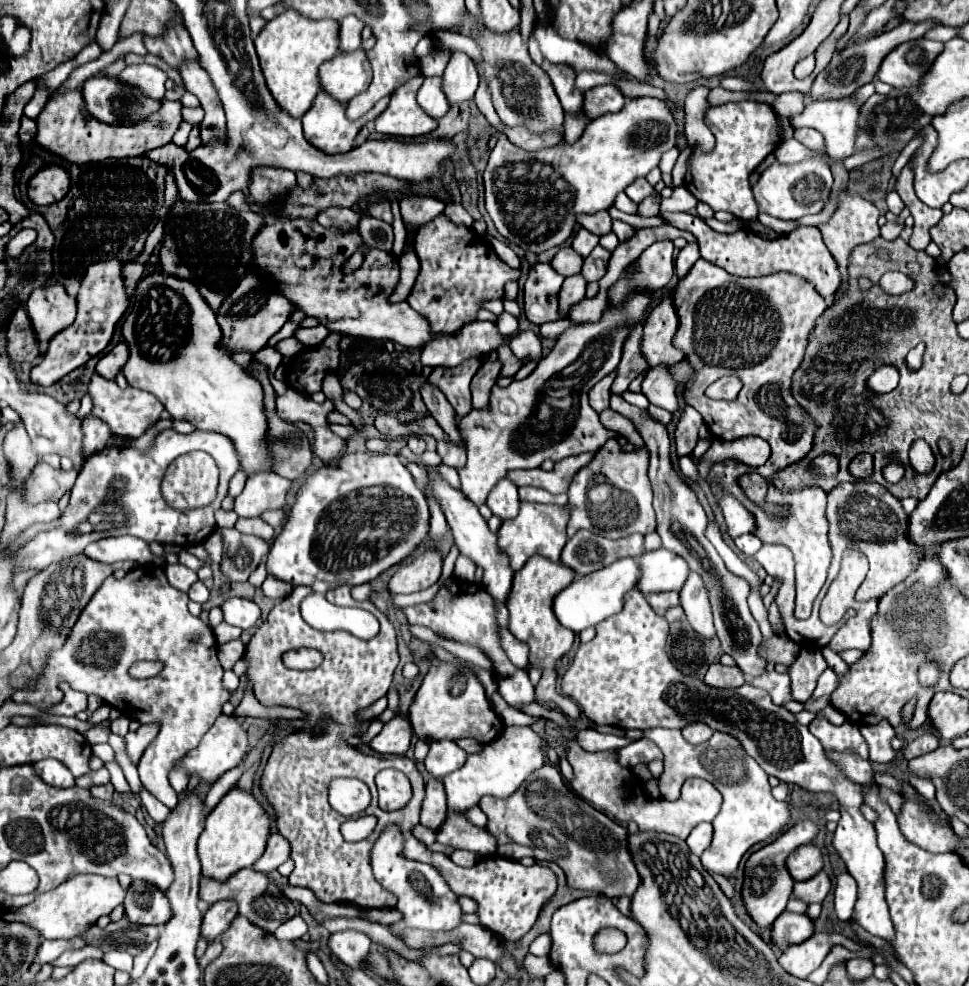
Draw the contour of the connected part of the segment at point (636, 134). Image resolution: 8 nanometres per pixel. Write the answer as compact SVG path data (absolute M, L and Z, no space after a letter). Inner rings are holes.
M636 97L628 99L622 111L604 113L590 121L584 127L582 135L574 141L560 141L554 147L546 147L540 151L524 151L512 145L508 139L500 139L496 147L490 151L486 169L484 169L484 203L490 219L494 221L498 233L512 245L522 247L524 251L542 253L546 249L562 245L576 227L578 215L594 215L598 211L606 211L614 205L618 193L622 193L636 175L644 177L648 171L658 167L660 155L672 149L676 143L676 123L668 105L660 99L652 97Z

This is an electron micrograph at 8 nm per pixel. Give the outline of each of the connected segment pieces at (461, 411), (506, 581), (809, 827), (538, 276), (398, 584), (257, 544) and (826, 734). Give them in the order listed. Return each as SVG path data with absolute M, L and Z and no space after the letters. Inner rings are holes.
M468 359L458 367L436 367L428 377L428 381L440 387L440 391L448 397L458 419L472 411L470 381L480 365L480 359Z
M430 477L430 493L434 493L434 499L438 501L442 513L446 515L446 521L448 521L452 533L454 533L454 541L460 547L460 553L468 555L470 559L474 559L476 565L480 565L484 569L484 581L482 581L482 585L486 587L486 591L494 599L498 599L500 603L506 603L514 571L508 567L508 557L498 551L496 535L488 529L488 525L486 525L484 517L480 515L478 507L470 505L470 501L466 501L466 495L462 491L458 491L458 489L450 487L448 481L442 479L442 477L438 477L438 479Z
M804 819L798 821L792 829L788 829L784 835L780 835L774 843L758 849L756 853L750 855L750 859L746 861L746 869L744 869L744 885L742 885L742 901L746 905L746 913L752 917L752 921L760 927L766 929L774 923L774 919L786 909L786 903L792 895L792 885L794 879L790 877L790 873L784 867L784 859L788 853L792 853L798 845L802 843L810 843L818 833L818 823Z
M548 263L532 267L524 287L524 313L534 325L560 319L558 313L558 291L564 277L558 275Z
M426 551L416 561L404 563L388 581L390 593L414 593L432 587L440 579L442 559L440 553Z
M224 529L224 555L222 573L230 581L248 581L250 573L268 555L268 543L254 535L238 533L236 529Z
M814 717L814 721L808 725L808 729L810 729L810 733L814 733L820 739L820 743L826 749L834 749L834 751L852 749L860 757L866 759L868 745L860 733L859 726L855 723L846 720L844 725L836 727L824 717Z

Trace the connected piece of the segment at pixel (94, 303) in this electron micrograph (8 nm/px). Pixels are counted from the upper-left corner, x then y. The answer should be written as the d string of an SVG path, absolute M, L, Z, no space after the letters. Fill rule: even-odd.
M110 257L110 259L92 263L86 269L86 275L82 279L76 299L78 299L76 321L68 329L60 331L48 343L44 361L40 365L32 367L32 371L30 371L30 381L34 381L34 385L38 385L38 387L48 387L48 385L60 381L64 375L68 375L70 371L84 365L88 359L98 355L110 343L114 325L120 321L120 317L124 315L124 311L128 309L128 303L130 303L128 295L126 295L126 285L122 279L122 261L118 257Z

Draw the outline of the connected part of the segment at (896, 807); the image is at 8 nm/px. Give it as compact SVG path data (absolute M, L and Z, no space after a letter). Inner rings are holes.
M884 787L880 791L882 791L882 799L892 807L894 813L898 813L900 811L900 805L902 805L902 797L898 793L890 791L890 789L884 789Z

